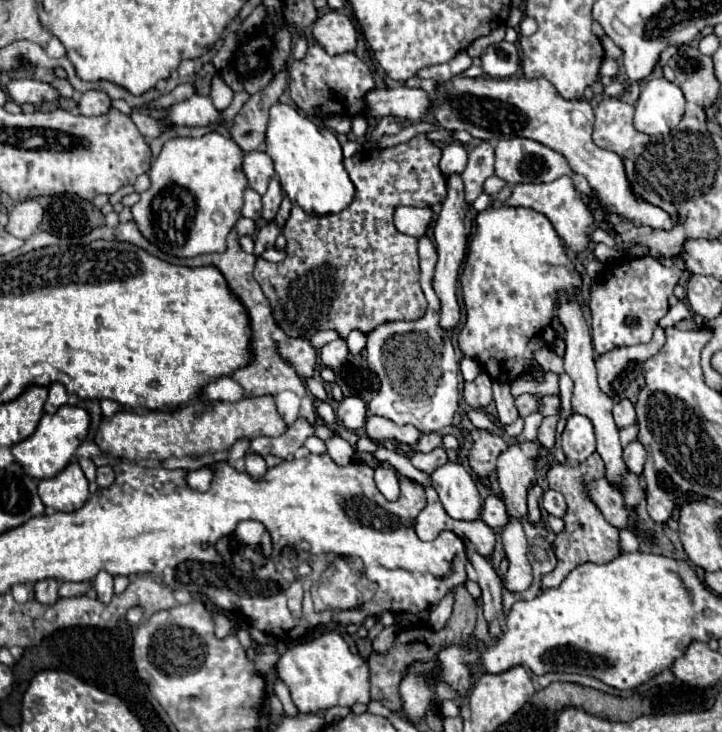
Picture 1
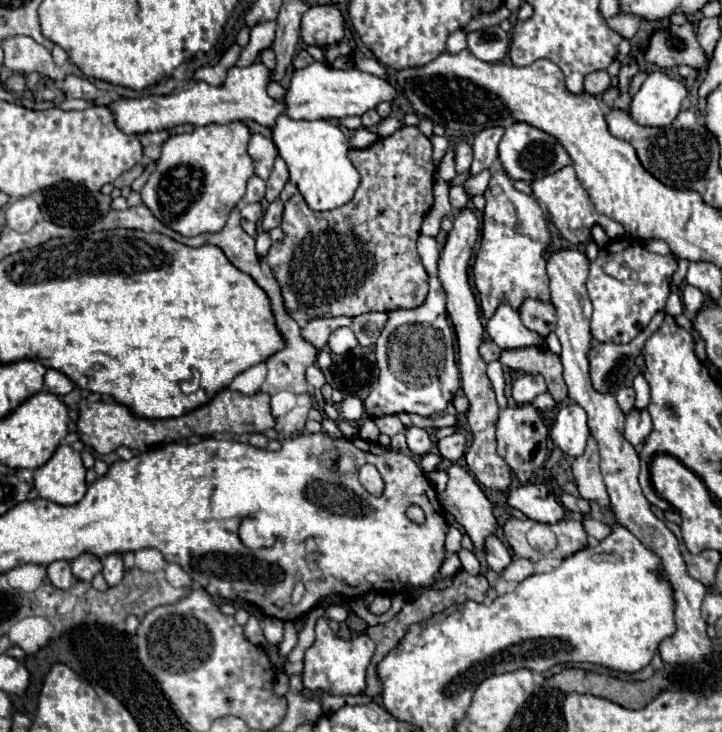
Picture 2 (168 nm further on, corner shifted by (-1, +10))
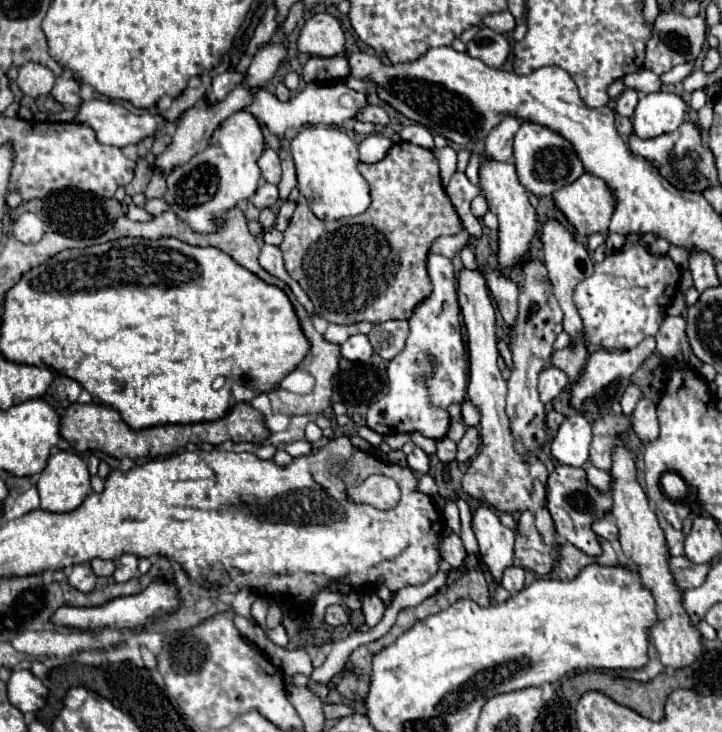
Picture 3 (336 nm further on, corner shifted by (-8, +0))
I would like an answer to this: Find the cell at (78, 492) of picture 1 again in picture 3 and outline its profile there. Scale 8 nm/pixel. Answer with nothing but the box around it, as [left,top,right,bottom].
[37,451,91,513]

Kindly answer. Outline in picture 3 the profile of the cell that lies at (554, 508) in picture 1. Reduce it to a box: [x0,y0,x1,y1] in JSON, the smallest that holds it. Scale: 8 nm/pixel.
[591,519,617,541]

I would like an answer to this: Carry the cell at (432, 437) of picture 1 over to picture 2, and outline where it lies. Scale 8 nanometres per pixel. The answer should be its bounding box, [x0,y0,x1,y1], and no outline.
[406,427,432,457]

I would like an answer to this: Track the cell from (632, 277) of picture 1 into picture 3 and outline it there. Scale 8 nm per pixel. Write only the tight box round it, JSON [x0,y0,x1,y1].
[573,233,681,351]

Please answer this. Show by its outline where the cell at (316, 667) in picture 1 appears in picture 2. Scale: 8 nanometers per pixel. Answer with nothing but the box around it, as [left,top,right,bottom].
[302,605,374,695]

